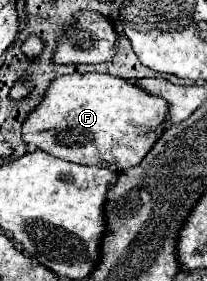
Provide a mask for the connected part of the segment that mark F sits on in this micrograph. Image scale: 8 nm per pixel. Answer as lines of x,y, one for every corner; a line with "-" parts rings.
73,73
59,75
51,79
41,103
27,115
23,121
23,141
33,145
53,157
61,157
71,163
81,163
89,167
113,167
113,171
125,171
141,163
141,159
149,153
155,141
161,135
161,123
167,117
167,103
163,99
141,91
125,79
107,75
107,73

